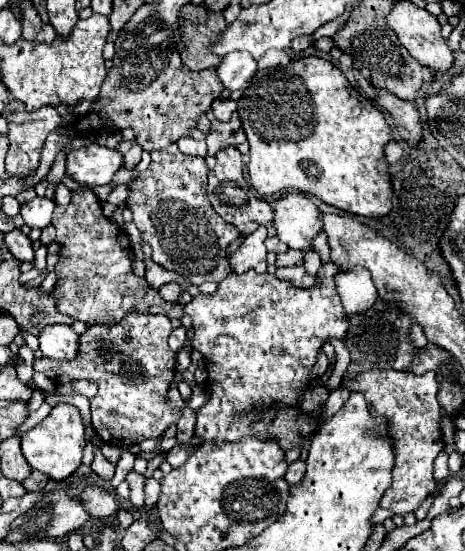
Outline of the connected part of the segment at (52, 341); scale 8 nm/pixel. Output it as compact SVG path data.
M46 325L38 337L40 351L50 359L74 359L78 335L70 325Z

